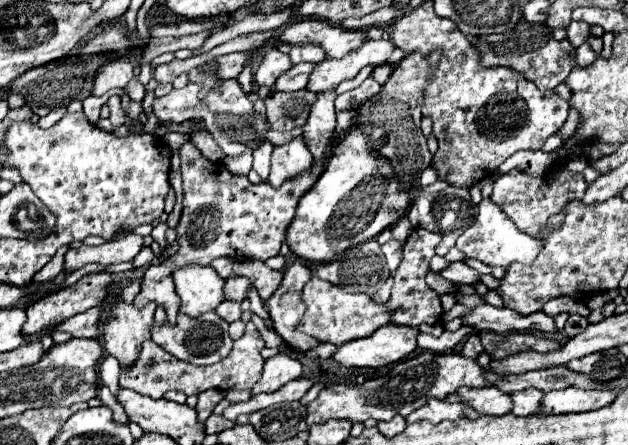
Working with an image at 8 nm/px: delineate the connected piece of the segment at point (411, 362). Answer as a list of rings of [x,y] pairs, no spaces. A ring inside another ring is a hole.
[[[422,352],[418,356],[412,356],[408,360],[402,360],[398,362],[386,376],[378,376],[378,378],[370,378],[370,380],[364,380],[362,384],[330,384],[326,386],[316,400],[312,400],[308,406],[306,406],[306,422],[308,426],[312,424],[320,424],[320,422],[328,422],[330,418],[344,418],[344,420],[350,420],[350,422],[366,422],[368,418],[374,418],[374,420],[392,420],[396,414],[400,416],[408,416],[410,412],[414,412],[416,408],[420,408],[424,402],[428,402],[430,398],[440,398],[444,400],[448,394],[456,392],[460,386],[486,386],[488,382],[484,380],[484,370],[480,368],[480,364],[476,360],[470,360],[470,358],[464,358],[456,352],[450,352],[450,354],[432,354],[432,352]],[[382,406],[392,406],[392,410],[396,410],[396,414],[380,414],[380,408]]]

